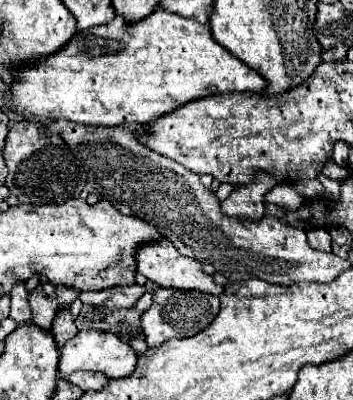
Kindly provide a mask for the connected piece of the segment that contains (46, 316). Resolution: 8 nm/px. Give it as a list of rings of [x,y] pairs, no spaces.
[[[68,286],[64,290],[66,292],[62,292],[62,294],[56,292],[54,296],[46,296],[44,292],[38,292],[38,288],[28,292],[28,304],[30,304],[30,310],[32,310],[32,322],[36,326],[50,330],[56,310],[64,308],[64,306],[70,306],[78,298],[76,290],[70,290]]]

